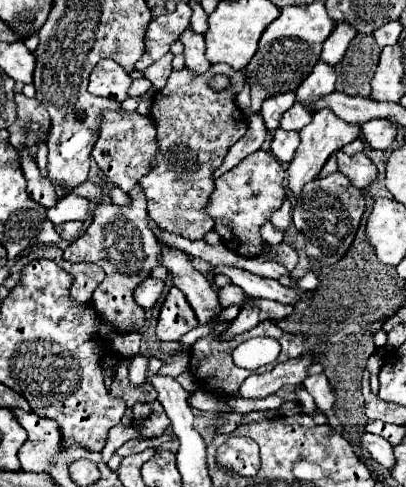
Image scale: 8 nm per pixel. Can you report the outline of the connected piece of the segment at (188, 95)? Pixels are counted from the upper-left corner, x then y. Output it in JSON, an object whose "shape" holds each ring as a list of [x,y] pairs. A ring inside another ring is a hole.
{"shape":[[[212,64],[210,69],[202,75],[192,75],[192,71],[182,69],[182,71],[172,71],[168,77],[168,83],[164,89],[160,89],[152,97],[152,121],[156,123],[156,143],[158,143],[158,155],[148,171],[140,179],[140,187],[146,193],[148,199],[148,215],[150,219],[172,233],[178,233],[188,239],[202,239],[212,227],[212,219],[206,213],[206,205],[210,201],[210,195],[214,193],[214,171],[224,163],[228,149],[246,133],[248,119],[246,115],[238,109],[234,95],[240,91],[238,87],[244,85],[244,73],[234,71],[229,65]],[[216,74],[224,74],[230,77],[230,87],[224,91],[214,91],[210,87],[210,79]]]}

